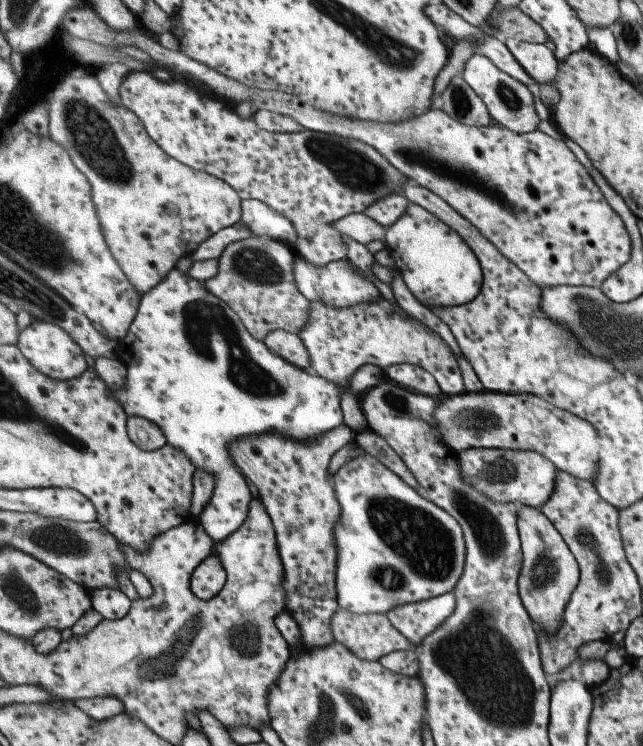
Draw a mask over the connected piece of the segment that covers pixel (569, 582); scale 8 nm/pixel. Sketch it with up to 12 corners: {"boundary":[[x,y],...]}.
{"boundary":[[521,505],[520,596],[553,634],[580,564],[540,508]]}

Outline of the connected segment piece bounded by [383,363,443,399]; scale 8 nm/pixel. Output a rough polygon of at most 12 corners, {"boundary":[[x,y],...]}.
{"boundary":[[410,363],[385,368],[385,379],[409,391],[443,397],[436,377]]}

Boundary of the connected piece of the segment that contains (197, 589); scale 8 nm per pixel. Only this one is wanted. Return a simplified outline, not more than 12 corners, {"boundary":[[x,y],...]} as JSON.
{"boundary":[[213,552],[195,570],[192,590],[211,600],[225,588],[227,572]]}

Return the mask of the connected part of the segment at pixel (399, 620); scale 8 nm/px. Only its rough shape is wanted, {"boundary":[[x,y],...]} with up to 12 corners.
{"boundary":[[454,592],[393,608],[392,624],[420,647],[451,614]]}

